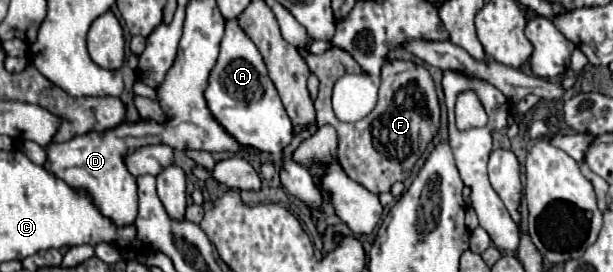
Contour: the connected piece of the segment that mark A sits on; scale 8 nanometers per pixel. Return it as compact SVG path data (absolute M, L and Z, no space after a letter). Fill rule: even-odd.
M238 20L226 22L226 32L220 44L220 56L208 76L204 90L206 106L216 122L224 126L240 144L252 146L262 154L282 156L284 148L292 142L292 124L282 106L276 86L272 84L264 58L248 34L240 28ZM246 104L246 106L240 106Z

